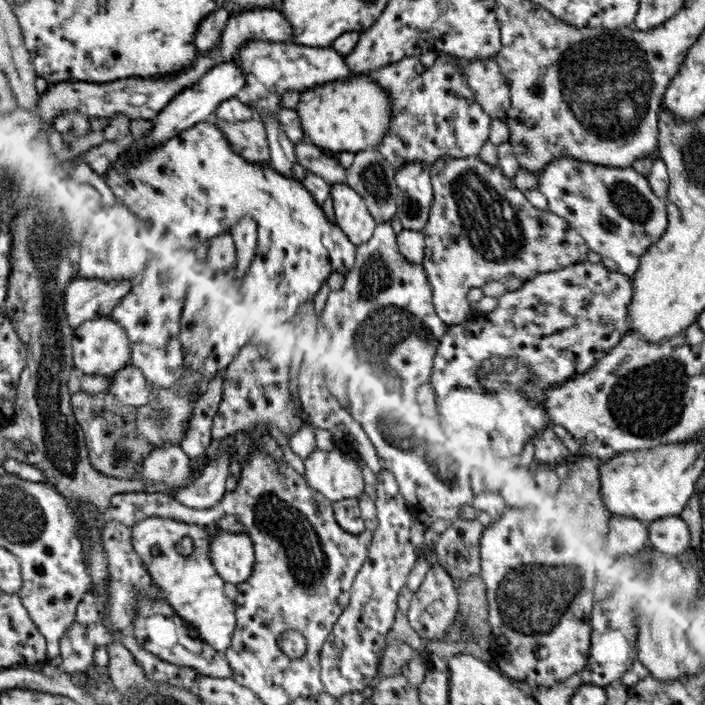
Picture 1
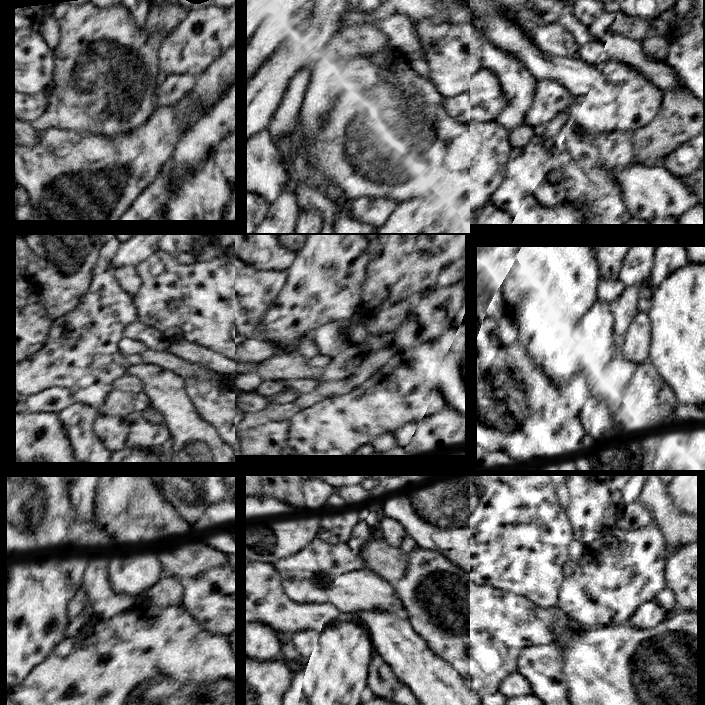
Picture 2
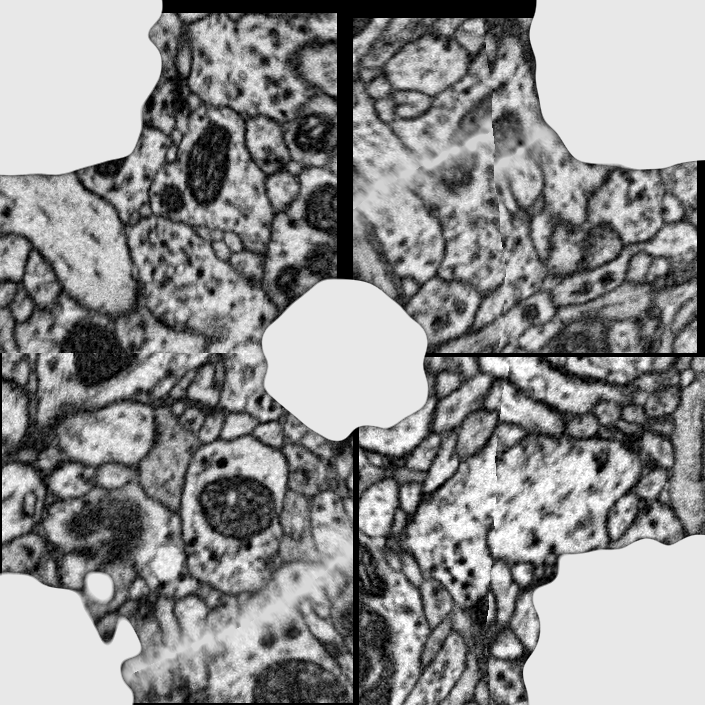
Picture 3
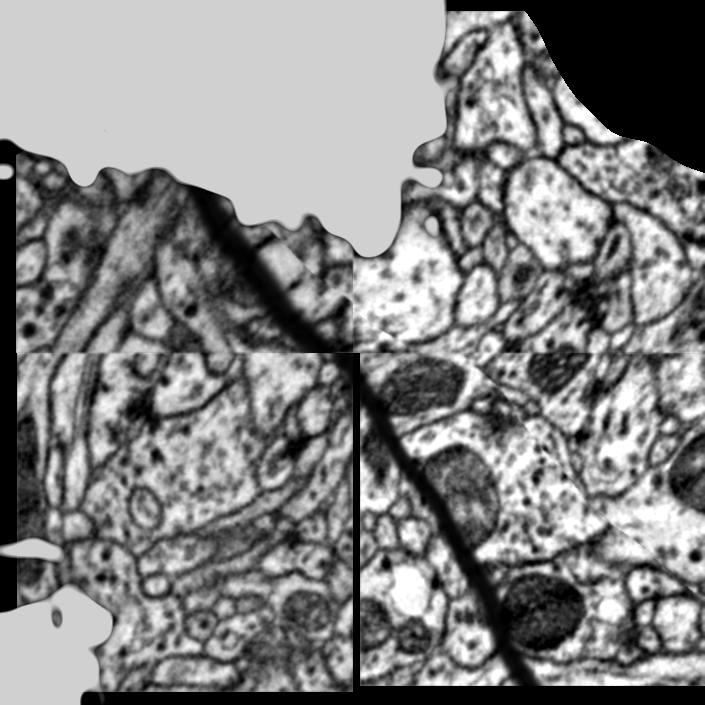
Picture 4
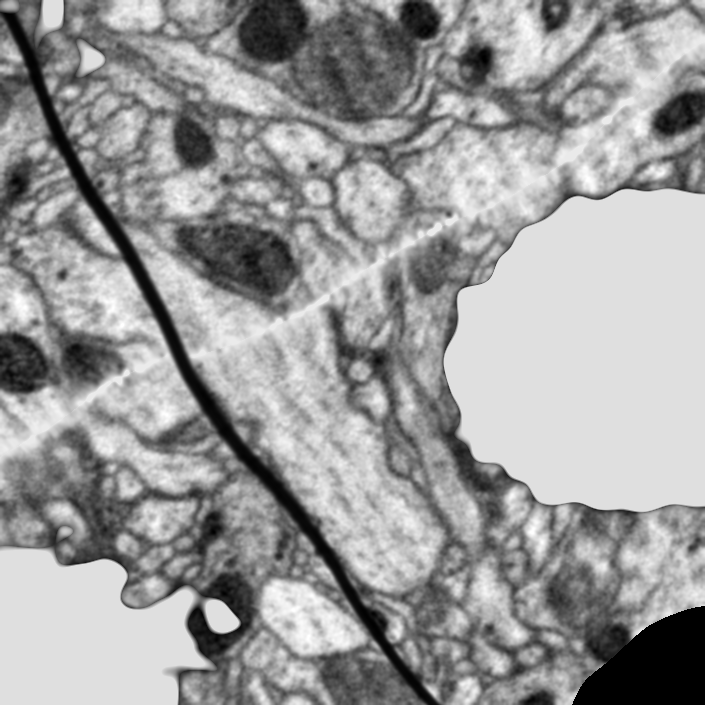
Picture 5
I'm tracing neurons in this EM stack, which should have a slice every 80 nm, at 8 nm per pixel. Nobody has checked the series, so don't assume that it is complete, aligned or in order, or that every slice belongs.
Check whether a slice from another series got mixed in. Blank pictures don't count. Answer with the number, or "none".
5

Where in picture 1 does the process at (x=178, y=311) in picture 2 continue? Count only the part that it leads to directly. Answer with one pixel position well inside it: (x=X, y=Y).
(x=304, y=563)

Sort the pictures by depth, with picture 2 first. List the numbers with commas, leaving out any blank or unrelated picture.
2, 4, 1, 3

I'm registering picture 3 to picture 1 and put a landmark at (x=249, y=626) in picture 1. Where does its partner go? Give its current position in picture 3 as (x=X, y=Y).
(x=518, y=242)

